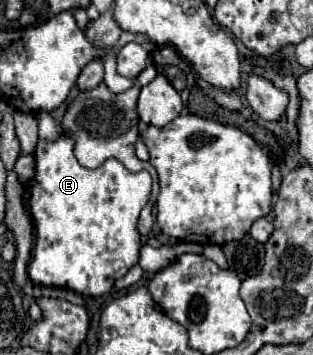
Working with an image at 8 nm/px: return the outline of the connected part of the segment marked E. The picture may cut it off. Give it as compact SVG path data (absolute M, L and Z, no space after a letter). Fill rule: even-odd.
M60 135L56 141L48 143L48 141L38 141L36 145L36 151L34 151L34 157L36 157L36 173L30 181L30 213L32 213L32 219L34 219L34 225L36 225L36 245L34 245L34 255L32 255L32 261L28 265L28 277L32 283L38 283L38 285L46 285L46 287L64 287L64 289L70 289L70 291L76 291L84 297L98 297L98 295L104 295L112 289L116 277L120 277L124 271L128 271L132 265L138 263L138 253L140 253L140 233L136 229L136 221L138 221L138 215L140 215L140 209L146 205L146 201L150 199L150 191L152 191L152 177L148 171L140 171L140 173L130 173L120 161L116 159L108 159L104 165L100 165L98 169L86 169L78 163L78 159L74 157L74 141L70 141L68 137ZM114 261L122 261L124 263L124 271L116 271L114 269Z

